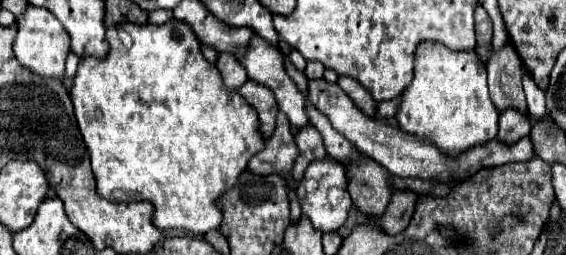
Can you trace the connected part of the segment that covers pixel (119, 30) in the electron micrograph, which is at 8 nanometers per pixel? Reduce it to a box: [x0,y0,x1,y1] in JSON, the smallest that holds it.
[69,19,263,235]

